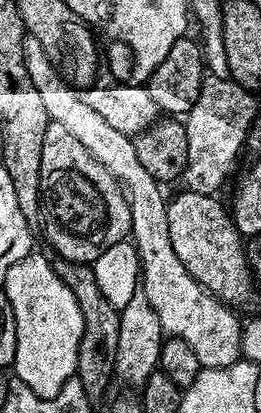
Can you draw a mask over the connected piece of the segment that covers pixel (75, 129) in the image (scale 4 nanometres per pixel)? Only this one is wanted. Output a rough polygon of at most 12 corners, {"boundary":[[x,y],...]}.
{"boundary":[[23,38],[48,121],[115,177],[141,291],[167,337],[205,369],[240,360],[236,310],[169,239],[168,198],[115,130]]}

